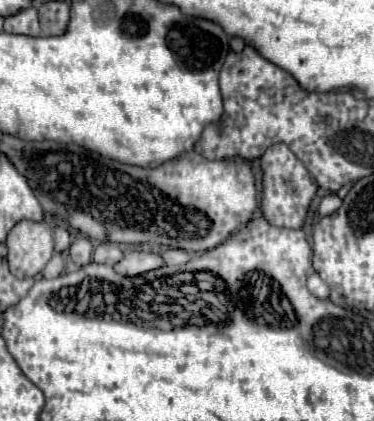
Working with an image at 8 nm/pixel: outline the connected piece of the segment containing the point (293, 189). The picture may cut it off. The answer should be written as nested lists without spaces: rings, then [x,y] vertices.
[[[285,143],[271,145],[263,157],[261,157],[261,169],[263,169],[263,215],[269,223],[277,227],[289,227],[299,229],[305,225],[307,209],[317,193],[317,185],[311,183],[309,171],[305,165],[293,155],[293,151]]]

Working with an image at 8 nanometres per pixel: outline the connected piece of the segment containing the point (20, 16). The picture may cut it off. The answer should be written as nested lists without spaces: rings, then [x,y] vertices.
[[[25,9],[13,17],[5,19],[5,31],[7,33],[15,33],[15,35],[27,35],[27,37],[39,37],[41,29],[39,29],[39,19],[37,19],[37,11]]]

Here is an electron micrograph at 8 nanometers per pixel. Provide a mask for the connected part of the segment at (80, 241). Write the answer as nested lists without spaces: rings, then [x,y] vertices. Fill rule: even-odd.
[[[77,235],[71,243],[71,261],[77,265],[77,267],[83,267],[91,261],[91,253],[93,253],[93,245],[91,245],[91,239],[85,237],[85,235]]]

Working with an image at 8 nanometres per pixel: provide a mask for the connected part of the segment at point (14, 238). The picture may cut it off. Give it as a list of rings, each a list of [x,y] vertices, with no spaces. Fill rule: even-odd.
[[[19,221],[19,225],[15,225],[11,229],[11,233],[7,235],[5,241],[9,253],[7,253],[7,261],[9,261],[9,271],[17,277],[17,279],[27,279],[27,277],[37,277],[43,267],[47,265],[47,261],[53,255],[53,235],[51,229],[45,221],[35,223],[35,221]]]

